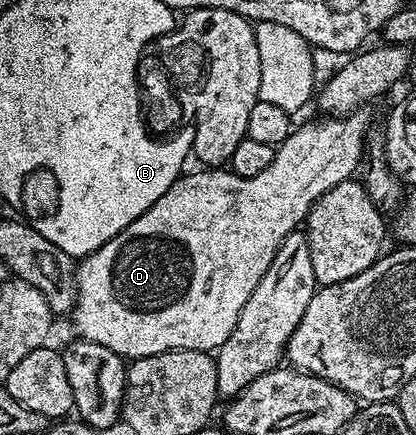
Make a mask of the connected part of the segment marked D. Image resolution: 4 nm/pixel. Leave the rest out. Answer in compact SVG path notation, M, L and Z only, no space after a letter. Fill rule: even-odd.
M361 108L353 113L343 114L342 117L330 116L323 119L324 122L311 120L306 125L291 129L288 140L284 140L284 144L276 147L272 164L268 164L268 168L264 168L260 176L241 178L230 173L226 168L198 168L195 174L183 173L174 181L172 188L168 188L168 192L164 192L164 196L160 196L160 200L156 200L156 204L148 208L148 212L136 216L136 220L132 220L132 224L128 224L124 232L112 236L108 244L104 244L96 252L92 252L87 258L77 263L78 303L74 305L72 311L74 326L78 329L77 337L86 338L96 344L104 344L104 348L112 348L112 352L116 352L124 360L147 358L169 350L217 351L218 347L224 344L224 340L232 336L232 328L236 328L236 320L240 320L240 312L244 312L244 304L248 304L248 296L256 292L256 284L260 284L264 272L268 272L268 264L272 264L280 244L284 244L286 237L295 233L305 223L312 204L316 204L316 200L324 196L324 192L336 188L336 184L349 182L355 177L354 169L362 158L362 149L366 146L366 133L370 130L370 118L365 114L366 112Z

